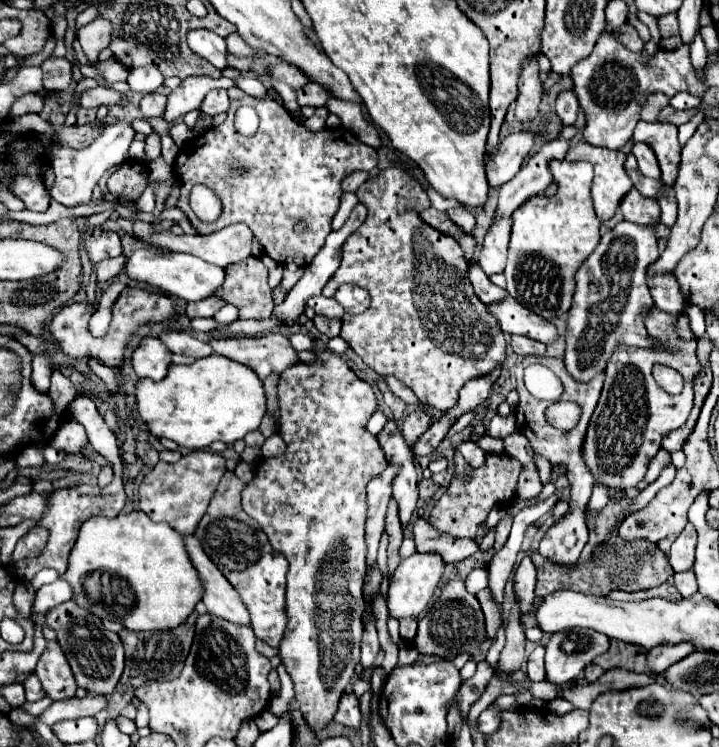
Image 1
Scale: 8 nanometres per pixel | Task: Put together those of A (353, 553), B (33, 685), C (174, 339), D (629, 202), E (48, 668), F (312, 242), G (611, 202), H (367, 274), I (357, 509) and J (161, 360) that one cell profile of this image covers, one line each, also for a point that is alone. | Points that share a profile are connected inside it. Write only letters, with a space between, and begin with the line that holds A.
A I
B
C
D
E
F
G
H
J

